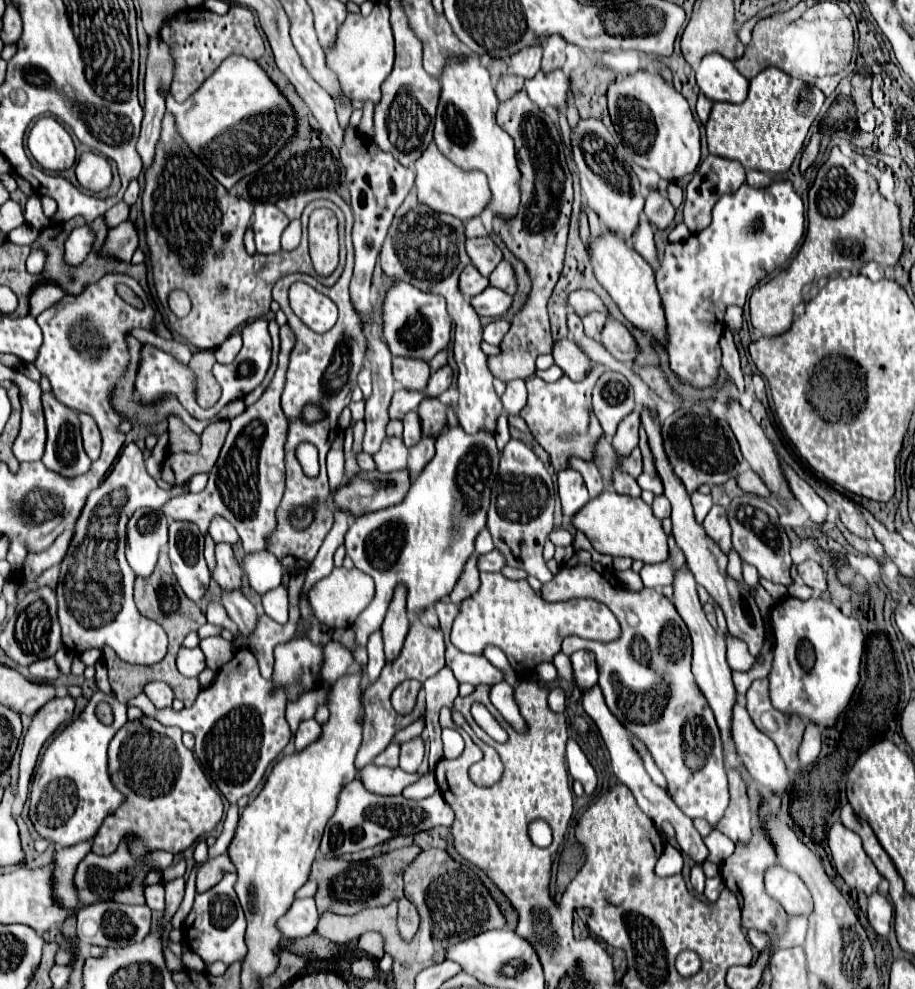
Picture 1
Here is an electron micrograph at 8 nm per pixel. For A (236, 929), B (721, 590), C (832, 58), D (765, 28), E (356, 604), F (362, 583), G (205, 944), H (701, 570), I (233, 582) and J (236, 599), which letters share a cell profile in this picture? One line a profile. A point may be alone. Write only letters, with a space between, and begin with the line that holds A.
A G
B H
C D
E F
I
J

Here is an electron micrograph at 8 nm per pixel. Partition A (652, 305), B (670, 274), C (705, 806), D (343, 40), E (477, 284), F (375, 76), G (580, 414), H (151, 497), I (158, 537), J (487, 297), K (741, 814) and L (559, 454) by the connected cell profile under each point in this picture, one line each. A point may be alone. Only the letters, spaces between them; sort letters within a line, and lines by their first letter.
A
B
C
D F
E
G L
H
I
J
K

